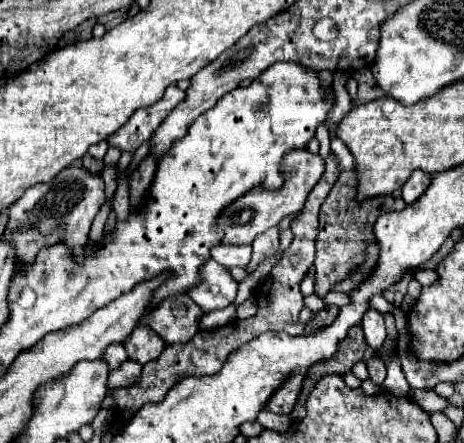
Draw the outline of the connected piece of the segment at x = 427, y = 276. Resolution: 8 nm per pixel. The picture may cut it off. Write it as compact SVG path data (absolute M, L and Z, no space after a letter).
M419 269L419 271L415 273L415 279L417 279L423 287L427 287L427 285L433 285L433 283L439 279L439 275L437 275L433 269Z

